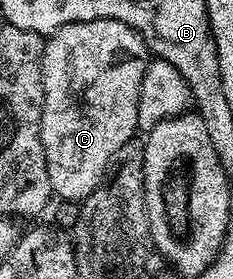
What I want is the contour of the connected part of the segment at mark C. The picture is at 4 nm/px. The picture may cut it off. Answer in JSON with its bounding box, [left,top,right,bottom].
[39,20,149,202]

